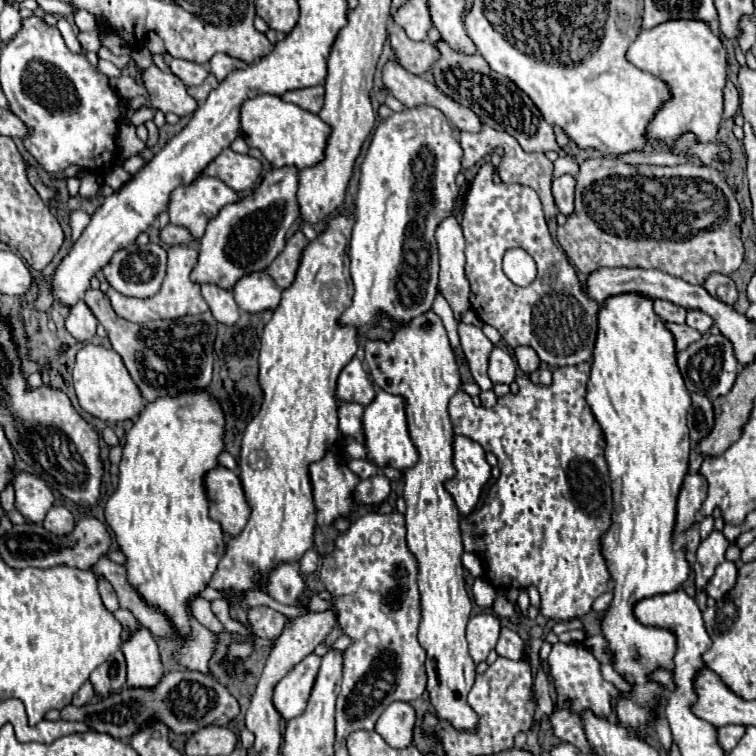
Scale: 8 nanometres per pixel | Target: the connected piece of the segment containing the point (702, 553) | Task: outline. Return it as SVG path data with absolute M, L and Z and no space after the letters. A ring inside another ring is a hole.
M712 530L706 540L700 542L696 552L696 564L694 564L694 576L696 576L696 590L704 590L706 582L712 578L712 572L716 570L716 564L724 560L724 552L728 548L728 540L722 532Z

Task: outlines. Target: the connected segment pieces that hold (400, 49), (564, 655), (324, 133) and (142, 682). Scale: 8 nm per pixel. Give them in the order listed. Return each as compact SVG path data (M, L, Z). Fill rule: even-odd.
M400 26L392 28L390 42L394 48L396 60L400 60L400 64L404 64L404 68L408 68L412 74L418 74L418 76L432 70L432 66L440 58L440 52L428 40L414 42L406 36L406 32Z
M556 642L548 656L548 664L550 664L550 674L554 676L556 692L558 692L558 710L550 716L554 734L562 742L576 744L576 748L580 748L582 752L592 752L592 748L588 748L588 740L584 736L580 712L592 710L592 712L596 712L596 716L608 718L608 714L612 712L612 702L620 692L614 684L610 684L602 678L600 662L582 644Z
M258 96L246 100L242 106L242 132L250 148L258 148L274 168L294 166L298 170L314 166L324 160L330 126L318 116L278 96Z
M140 628L128 642L124 642L122 652L128 664L128 686L152 688L162 680L164 668L158 656L158 646L146 628Z

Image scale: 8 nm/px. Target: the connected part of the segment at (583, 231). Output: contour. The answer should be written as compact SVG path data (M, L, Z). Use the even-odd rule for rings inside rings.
M592 156L580 164L576 178L576 208L564 226L558 226L558 242L570 262L582 272L592 274L600 268L656 268L680 276L690 284L704 284L712 272L730 276L742 264L744 246L740 240L742 208L734 190L728 186L724 172L702 162L688 162L674 168L662 166L628 166L614 158ZM708 200L708 210L692 212L690 206ZM706 214L706 228L698 226L698 216Z

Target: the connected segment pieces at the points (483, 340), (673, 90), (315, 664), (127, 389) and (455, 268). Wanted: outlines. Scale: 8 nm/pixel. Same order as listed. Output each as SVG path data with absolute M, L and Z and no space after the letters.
M458 324L458 336L460 336L460 346L462 352L470 364L470 372L474 382L482 390L490 390L492 382L488 378L488 352L494 348L492 342L484 336L484 332L478 326L472 324Z
M670 20L668 24L660 24L652 30L642 30L638 38L630 44L626 60L636 68L658 76L670 88L670 100L666 100L660 106L660 110L654 114L646 128L648 146L658 150L674 148L676 140L688 132L692 132L698 142L712 142L716 138L722 120L722 90L726 84L726 48L722 40L712 34L708 24L700 24L700 20Z
M310 654L274 688L274 708L286 722L304 712L316 680L316 668L320 668L320 658Z
M84 344L78 350L74 364L74 388L80 406L94 418L106 422L124 422L128 418L134 418L140 414L144 404L144 398L130 378L120 354L112 348L104 348L98 344Z
M446 216L436 228L436 242L440 250L440 284L438 288L448 296L448 304L454 316L460 316L470 308L468 280L464 276L464 236L458 220Z

